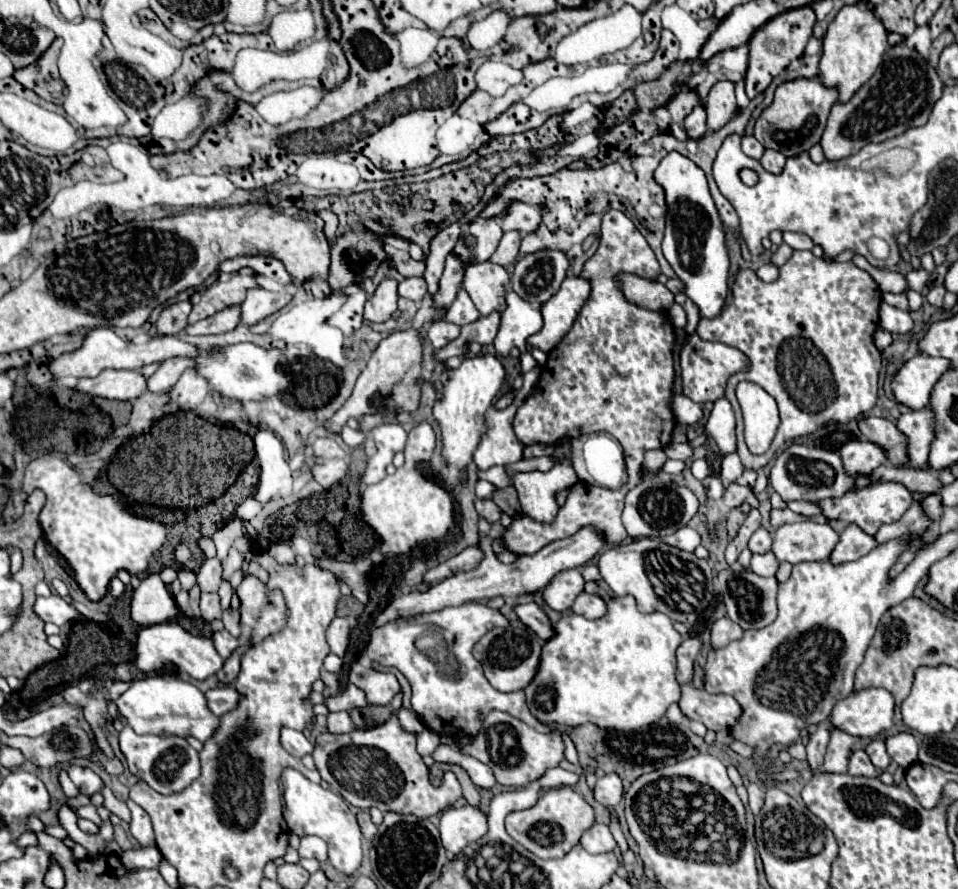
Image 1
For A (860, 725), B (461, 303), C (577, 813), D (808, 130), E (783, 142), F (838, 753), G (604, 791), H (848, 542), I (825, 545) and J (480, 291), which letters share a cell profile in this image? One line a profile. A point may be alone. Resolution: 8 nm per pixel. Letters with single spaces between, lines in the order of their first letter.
A
B
C
D E
F
G
H
I
J

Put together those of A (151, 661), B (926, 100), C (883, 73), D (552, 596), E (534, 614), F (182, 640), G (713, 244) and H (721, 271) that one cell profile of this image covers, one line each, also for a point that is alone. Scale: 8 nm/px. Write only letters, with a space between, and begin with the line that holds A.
A F
B C
D
E
G H

